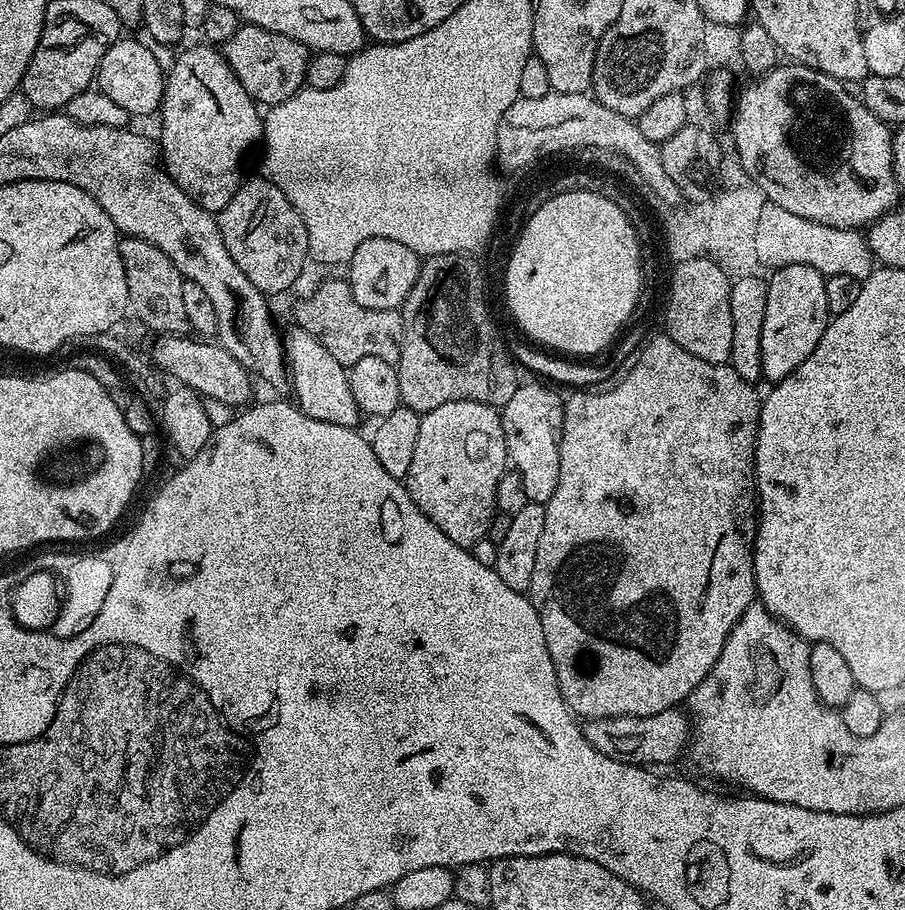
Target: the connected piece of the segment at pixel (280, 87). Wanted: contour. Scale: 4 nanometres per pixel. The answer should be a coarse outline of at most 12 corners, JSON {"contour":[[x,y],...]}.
{"contour":[[241,23],[222,45],[257,105],[305,87],[309,49]]}

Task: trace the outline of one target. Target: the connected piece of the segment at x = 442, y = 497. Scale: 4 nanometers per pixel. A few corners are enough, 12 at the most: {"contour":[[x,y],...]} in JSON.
{"contour":[[500,412],[420,417],[402,481],[458,546],[485,539],[509,467]]}

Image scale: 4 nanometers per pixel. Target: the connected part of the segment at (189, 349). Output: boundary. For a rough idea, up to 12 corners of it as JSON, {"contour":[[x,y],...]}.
{"contour":[[157,335],[151,363],[205,401],[253,399],[253,373],[219,342]]}

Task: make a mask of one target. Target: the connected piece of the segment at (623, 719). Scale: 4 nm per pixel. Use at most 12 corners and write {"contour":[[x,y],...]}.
{"contour":[[689,717],[589,719],[584,737],[604,756],[668,764],[683,748]]}

